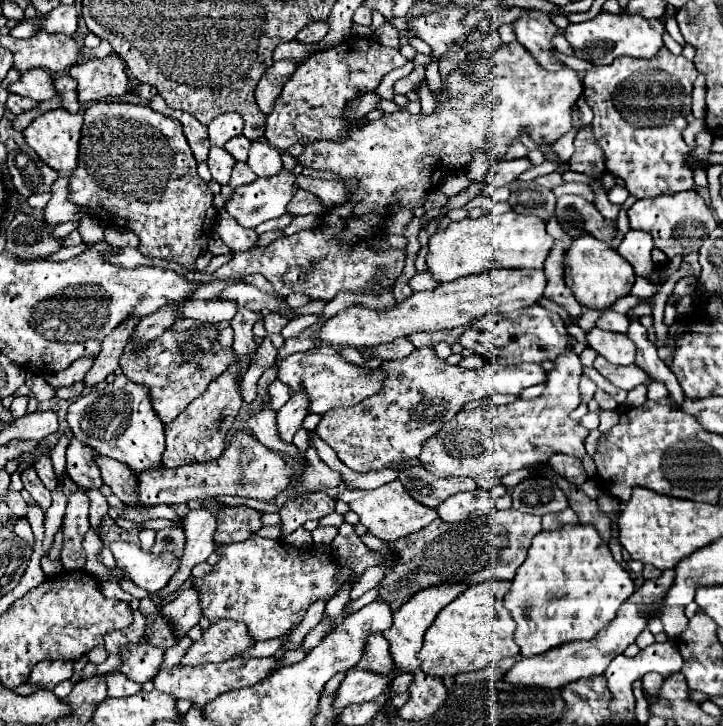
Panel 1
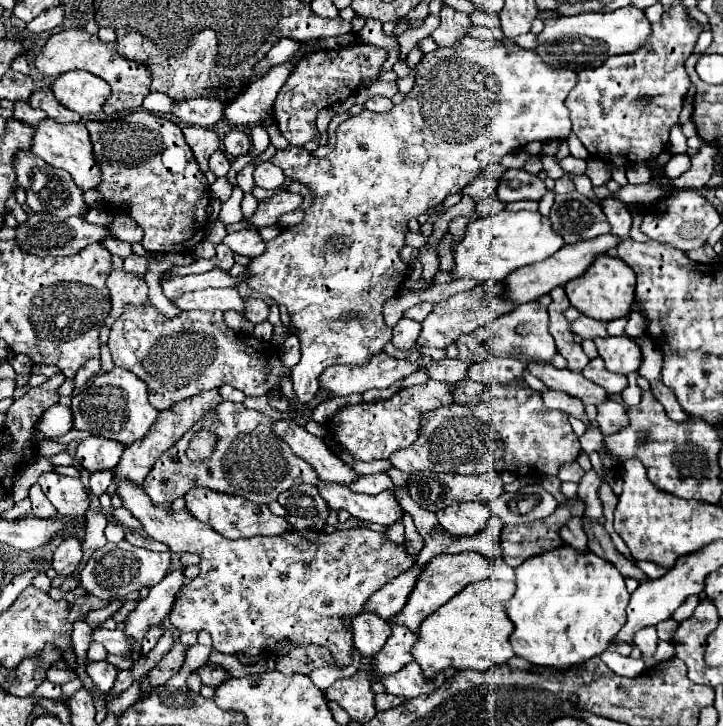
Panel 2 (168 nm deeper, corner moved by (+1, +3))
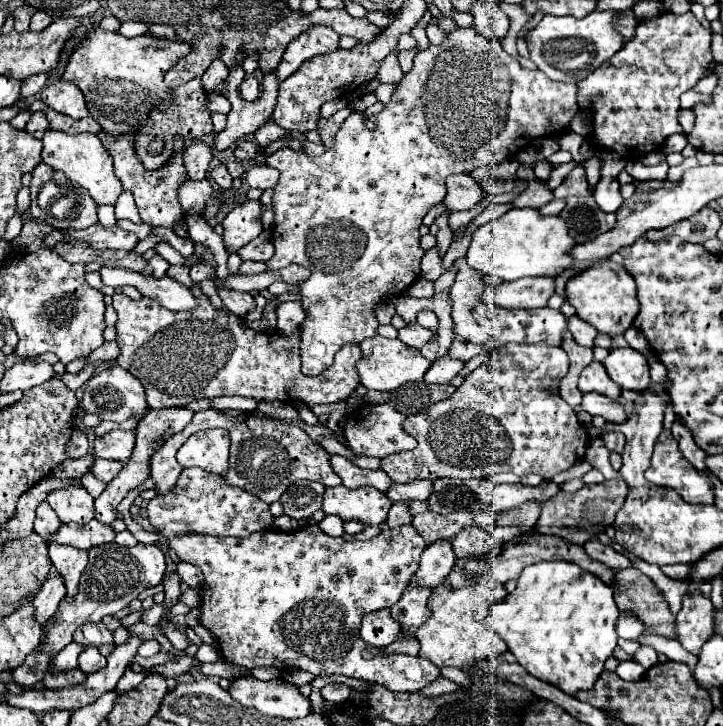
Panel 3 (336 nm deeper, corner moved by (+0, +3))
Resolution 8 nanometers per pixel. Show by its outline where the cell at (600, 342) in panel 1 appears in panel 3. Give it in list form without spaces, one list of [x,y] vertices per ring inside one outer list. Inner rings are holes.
[[[627,347],[627,349],[611,349],[607,359],[603,361],[609,377],[621,387],[631,391],[641,391],[649,385],[649,365],[645,355]]]

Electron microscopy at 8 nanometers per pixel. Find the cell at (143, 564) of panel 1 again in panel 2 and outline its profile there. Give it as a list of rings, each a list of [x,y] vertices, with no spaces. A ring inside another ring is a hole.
[[[124,539],[114,545],[106,543],[98,551],[94,551],[92,557],[88,559],[86,567],[80,573],[80,581],[82,581],[82,587],[90,595],[96,595],[100,599],[112,599],[112,597],[128,595],[132,591],[140,591],[140,587],[156,585],[168,573],[168,567],[170,567],[170,553],[168,551],[156,553],[156,551],[140,549]]]

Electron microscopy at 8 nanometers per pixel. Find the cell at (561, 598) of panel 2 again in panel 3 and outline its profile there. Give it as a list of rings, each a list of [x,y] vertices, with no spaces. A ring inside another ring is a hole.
[[[541,561],[523,569],[515,591],[509,593],[503,603],[489,607],[487,625],[497,635],[501,635],[517,663],[523,665],[529,675],[561,689],[565,695],[575,697],[575,693],[587,691],[595,685],[597,677],[603,673],[605,661],[617,647],[617,617],[619,607],[613,599],[613,591],[599,577],[569,561]]]

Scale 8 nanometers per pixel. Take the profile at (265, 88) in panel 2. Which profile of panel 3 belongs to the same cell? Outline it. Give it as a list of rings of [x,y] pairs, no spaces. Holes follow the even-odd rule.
[[[313,25],[309,31],[301,33],[297,39],[289,43],[285,49],[285,55],[277,67],[277,77],[279,81],[287,79],[291,73],[299,69],[299,65],[315,55],[331,53],[339,47],[339,35],[325,27],[325,25]]]

